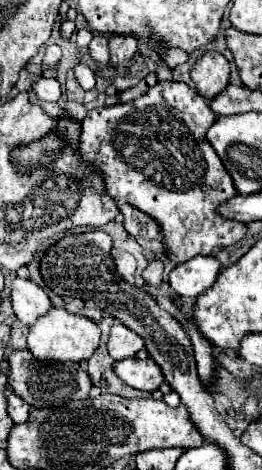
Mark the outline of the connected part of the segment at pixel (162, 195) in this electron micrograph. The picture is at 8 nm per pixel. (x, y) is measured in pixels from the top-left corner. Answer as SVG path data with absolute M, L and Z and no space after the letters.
M164 80L152 86L144 96L128 104L114 104L104 108L94 108L82 120L82 142L80 142L80 156L86 168L104 178L104 186L108 196L116 202L128 202L142 212L150 214L162 226L164 242L170 248L170 260L174 264L186 262L198 254L212 254L222 246L230 246L238 242L246 234L246 226L234 220L224 220L216 216L214 210L220 202L232 198L236 188L216 152L206 140L206 130L214 124L216 114L206 104L204 98L196 90L192 90L186 82Z

